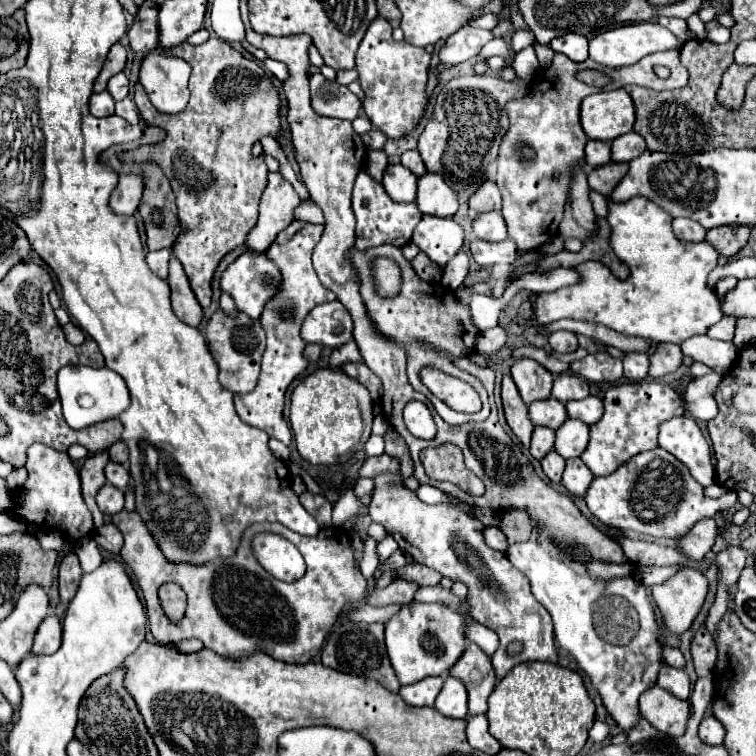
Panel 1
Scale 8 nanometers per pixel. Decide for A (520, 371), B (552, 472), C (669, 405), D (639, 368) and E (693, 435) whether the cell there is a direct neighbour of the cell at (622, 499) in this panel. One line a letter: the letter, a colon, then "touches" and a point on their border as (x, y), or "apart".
A: apart
B: apart
C: touches (625, 462)
D: apart
E: touches (683, 463)

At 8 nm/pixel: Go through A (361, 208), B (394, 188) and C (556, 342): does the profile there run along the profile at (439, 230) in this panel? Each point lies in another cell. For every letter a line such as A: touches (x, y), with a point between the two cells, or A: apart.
A: touches (414, 227)
B: apart
C: apart

